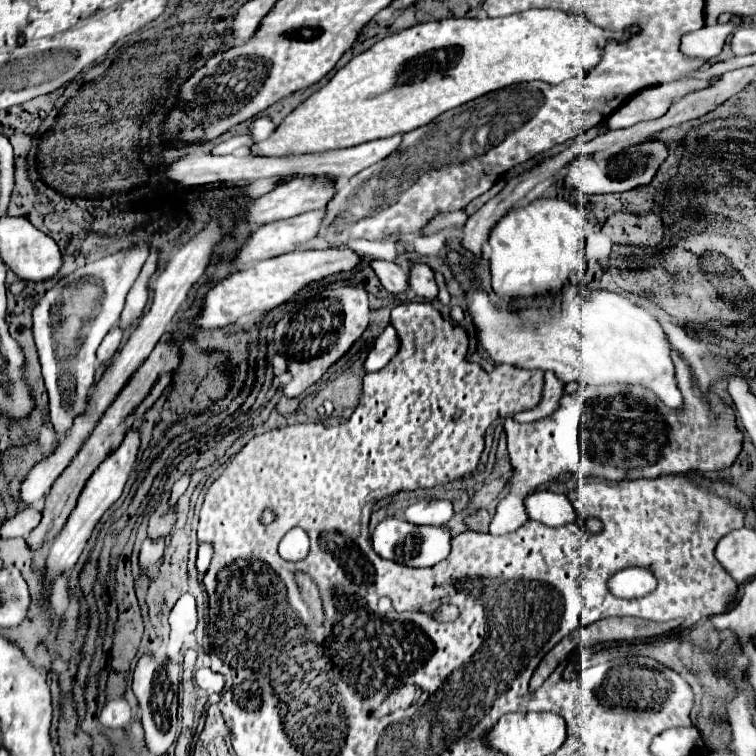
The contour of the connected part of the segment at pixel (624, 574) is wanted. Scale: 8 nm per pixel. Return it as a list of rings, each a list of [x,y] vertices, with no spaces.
[[[640,567],[622,569],[618,571],[618,575],[610,579],[610,591],[618,597],[640,597],[652,591],[654,585],[656,585],[654,575]]]

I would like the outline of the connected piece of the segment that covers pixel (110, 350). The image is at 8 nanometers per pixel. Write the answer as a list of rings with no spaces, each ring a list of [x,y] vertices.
[[[114,325],[98,347],[98,361],[108,363],[112,359],[112,355],[118,351],[120,341],[122,341],[122,329],[118,329],[118,325]]]

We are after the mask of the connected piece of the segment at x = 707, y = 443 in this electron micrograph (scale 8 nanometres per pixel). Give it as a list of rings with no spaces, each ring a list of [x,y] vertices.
[[[672,349],[670,357],[676,365],[676,383],[684,397],[678,409],[666,407],[658,401],[658,395],[644,385],[610,383],[586,385],[572,395],[564,393],[560,407],[536,423],[518,423],[506,417],[504,431],[508,435],[508,453],[516,475],[510,479],[510,493],[496,507],[490,533],[508,533],[522,525],[528,519],[524,497],[560,473],[622,481],[730,467],[742,449],[742,433],[734,423],[734,409],[726,403],[714,405],[708,399],[698,399],[690,367],[676,349]]]

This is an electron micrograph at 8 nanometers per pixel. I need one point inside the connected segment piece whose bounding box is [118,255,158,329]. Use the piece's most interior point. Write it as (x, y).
(136, 299)

